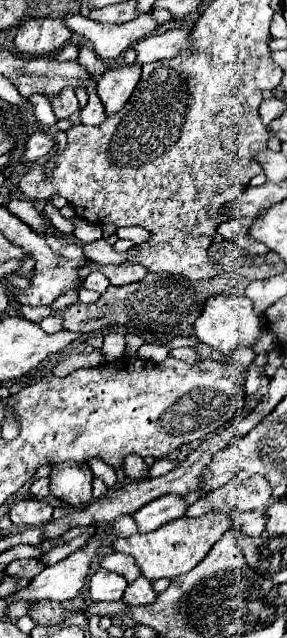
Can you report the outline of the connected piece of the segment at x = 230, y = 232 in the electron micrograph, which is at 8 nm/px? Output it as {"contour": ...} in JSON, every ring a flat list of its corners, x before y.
{"contour":[[240,217,240,219,230,219,218,225,218,235,222,235,224,239,230,239,232,243,236,243,242,251,250,253,250,255,266,255,270,249,266,249,266,245,258,243,254,237,250,237,250,225,252,225,252,217]]}

